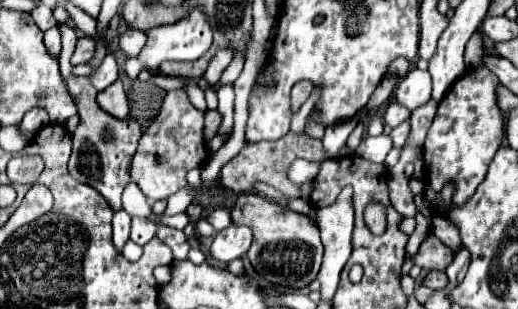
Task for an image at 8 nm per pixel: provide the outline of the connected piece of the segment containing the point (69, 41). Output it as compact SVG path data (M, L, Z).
M60 24L60 32L62 32L62 52L60 52L60 74L62 80L66 84L66 90L70 96L74 96L76 100L76 108L78 108L78 116L80 116L80 124L72 134L72 156L68 162L68 170L72 174L72 178L76 178L82 184L92 186L94 190L98 190L106 202L110 204L110 208L114 212L118 212L122 208L122 200L120 194L124 190L124 186L130 182L130 160L136 152L138 140L142 136L142 126L138 120L134 118L116 118L110 116L108 112L104 112L98 102L96 102L96 88L92 88L92 84L88 82L88 78L84 76L72 76L72 64L70 64L70 56L74 52L76 46L76 32L66 26Z

